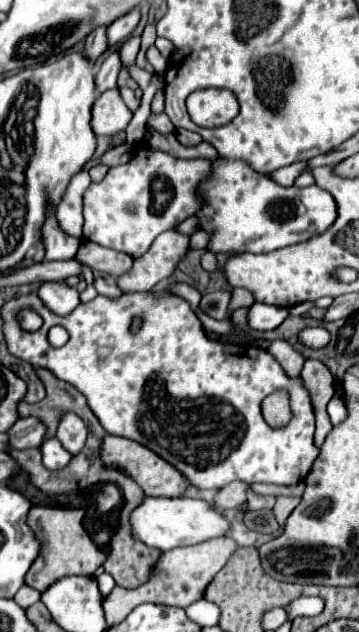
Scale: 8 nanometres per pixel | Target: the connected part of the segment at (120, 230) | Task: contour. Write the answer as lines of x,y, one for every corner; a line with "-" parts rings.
137,145
135,157
127,165
119,165
109,169
101,183
91,183
83,195
83,237
121,253
127,253
133,259
139,259
147,253
153,239
167,229
175,229
187,217
195,215
199,207
203,207
203,197
199,195
199,185
211,177
211,163
207,159
175,159
167,153
149,149
145,145

